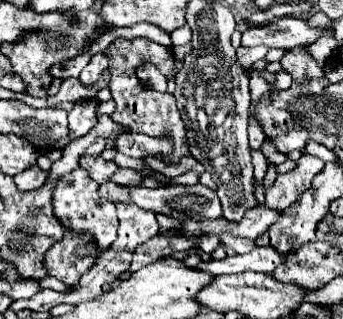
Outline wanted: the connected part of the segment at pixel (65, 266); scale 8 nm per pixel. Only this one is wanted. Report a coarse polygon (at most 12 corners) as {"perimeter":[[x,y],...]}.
{"perimeter":[[66,229],[44,263],[52,277],[74,287],[94,267],[98,249]]}

